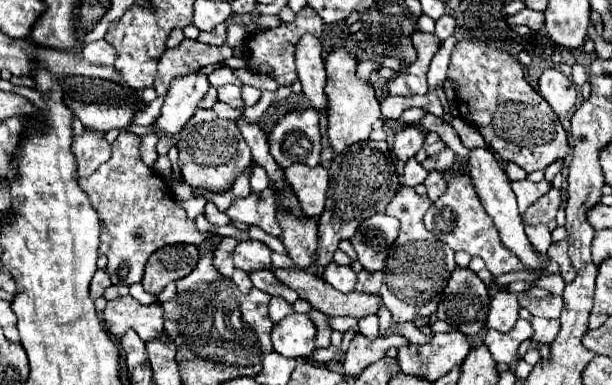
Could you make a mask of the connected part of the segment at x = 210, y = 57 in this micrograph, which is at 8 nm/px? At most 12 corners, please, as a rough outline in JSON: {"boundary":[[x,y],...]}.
{"boundary":[[184,39],[166,49],[154,91],[164,97],[174,77],[232,57],[228,43]]}

